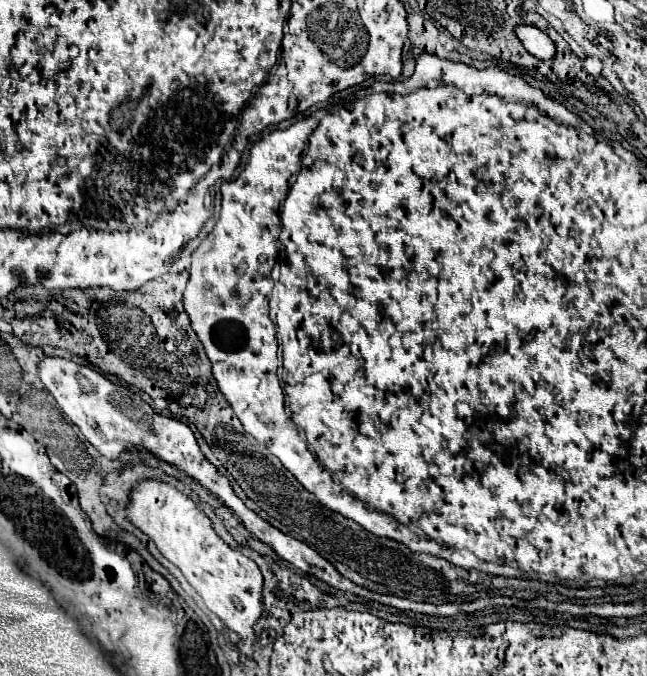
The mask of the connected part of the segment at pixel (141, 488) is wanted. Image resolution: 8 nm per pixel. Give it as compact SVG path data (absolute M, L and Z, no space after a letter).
M139 482L131 494L127 518L139 526L141 532L151 536L161 554L185 574L189 584L205 600L207 608L215 612L229 630L237 632L241 638L253 634L253 624L263 612L261 570L253 560L243 556L239 550L229 548L215 534L211 520L195 506L189 496L163 482Z

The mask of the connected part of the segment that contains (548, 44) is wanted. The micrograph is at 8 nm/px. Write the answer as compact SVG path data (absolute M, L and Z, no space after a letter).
M519 26L517 38L521 38L521 44L525 46L525 50L529 50L529 54L537 56L539 60L549 60L557 52L555 42L535 26Z

